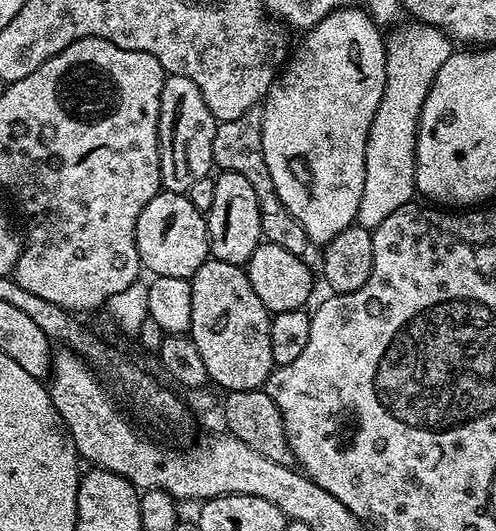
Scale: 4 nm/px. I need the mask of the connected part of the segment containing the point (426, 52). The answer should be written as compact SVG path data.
M419 22L409 25L406 28L393 27L386 36L386 86L382 90L382 102L378 102L378 110L370 126L370 138L366 142L366 182L362 185L362 202L358 202L356 215L356 223L369 230L386 222L386 218L390 218L390 214L394 214L398 206L413 203L417 195L416 131L420 111L426 102L426 94L430 94L434 74L438 74L442 62L446 62L446 58L450 58L454 51L453 41L440 28L431 28L429 24Z

